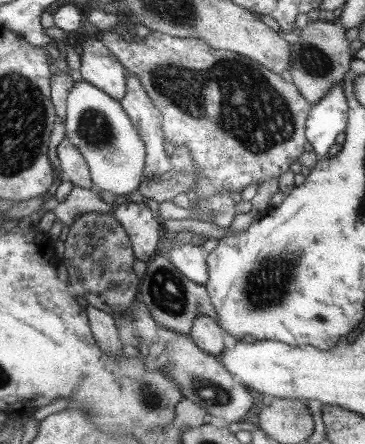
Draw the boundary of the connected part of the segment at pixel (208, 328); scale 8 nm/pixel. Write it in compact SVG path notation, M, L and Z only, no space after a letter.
M197 314L192 321L190 340L209 355L218 357L220 351L225 348L221 329L213 318L203 314Z

